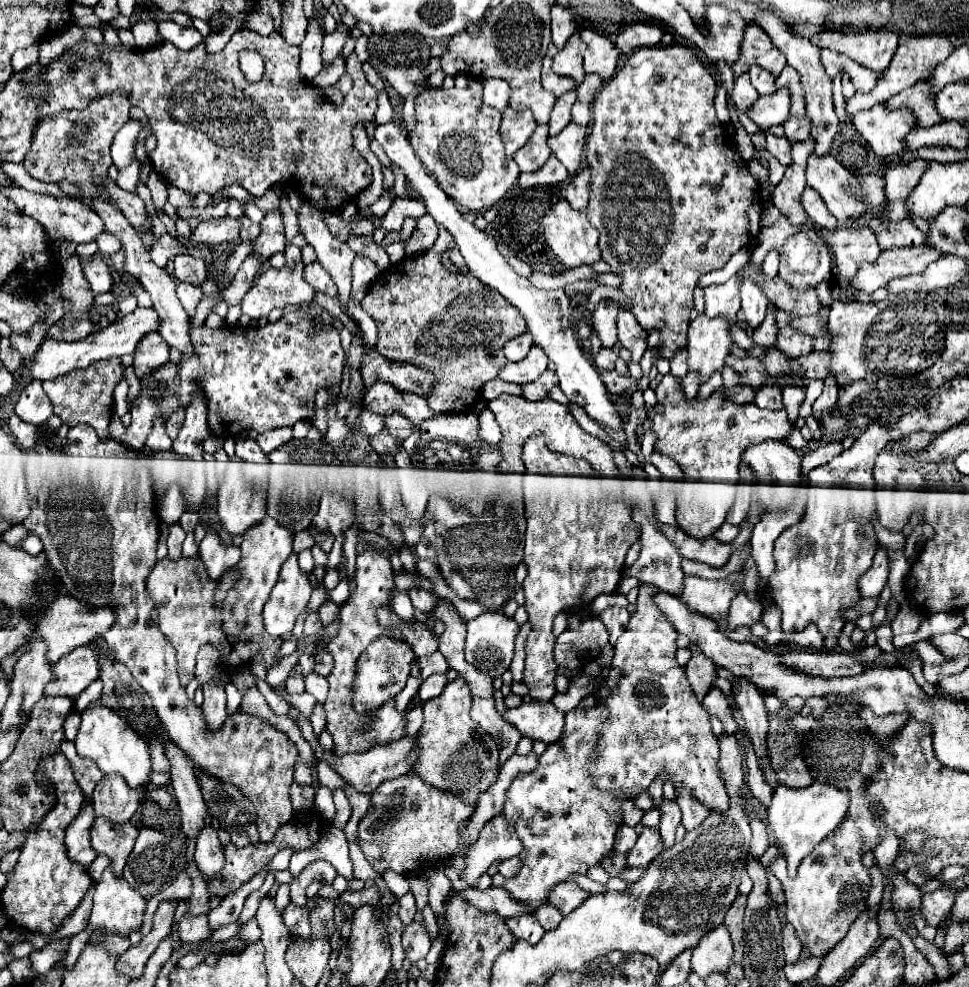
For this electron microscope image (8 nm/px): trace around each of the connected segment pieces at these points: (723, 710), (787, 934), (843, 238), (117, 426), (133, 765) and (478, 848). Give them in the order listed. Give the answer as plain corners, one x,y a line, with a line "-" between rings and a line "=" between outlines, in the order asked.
712,688
704,700
702,700
702,706
704,710
710,714
710,716
716,716
722,724
724,724
724,732
726,734
734,734
738,730
734,718
732,718
732,710
730,710
730,704
726,700
726,696
722,694
720,688
=
784,924
782,928
782,948
784,948
784,954
786,954
786,962
796,962
798,956
800,956
800,950
802,950
802,942
798,940
796,932
794,932
794,926
792,924
=
868,226
822,230
822,238
836,258
836,270
842,278
850,280
864,262
876,262
880,246
=
114,416
114,418
110,420
110,438
116,440
116,442
122,442
120,438
124,438
124,432
126,432
126,426
122,424
120,418
=
90,704
80,712
80,728
76,734
76,750
82,758
92,758
104,774
120,774
128,786
148,784
150,774
150,752
148,744
112,710
102,704
=
496,816
480,830
480,838
472,846
472,854
466,854
466,868
462,870
462,878
476,886
476,880
488,870
492,862
502,862
506,858
518,856
524,850
516,828
506,822
506,818

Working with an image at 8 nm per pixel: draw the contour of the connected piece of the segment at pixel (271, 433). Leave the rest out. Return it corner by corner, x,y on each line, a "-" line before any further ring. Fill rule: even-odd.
284,426
284,428
274,428
274,430
268,430
264,434
258,434
258,444
262,448
262,452
270,454
272,450
276,450
278,446
286,444
288,440
292,440
292,428

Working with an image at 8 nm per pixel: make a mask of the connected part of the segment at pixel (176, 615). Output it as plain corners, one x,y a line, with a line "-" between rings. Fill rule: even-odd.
268,516
250,530
246,530
242,542
242,558
238,562
240,580
226,594
222,604
214,602
212,592
216,588
216,582
208,578
202,562
194,558
182,558
178,562
164,558
156,562
146,580
146,592
154,600
154,606
158,610
160,632
176,648
180,682
184,686
194,678
196,654
200,644
206,642
214,644
220,650
220,658
226,666
242,666
250,662
258,652
264,654
264,662
268,668
276,664
276,652
282,640
270,636
264,630
262,606
278,580
280,566
292,554
292,538
294,534
290,530
286,530
274,518

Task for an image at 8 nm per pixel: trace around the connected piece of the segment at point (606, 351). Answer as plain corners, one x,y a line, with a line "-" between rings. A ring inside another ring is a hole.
616,342
612,348
602,348
600,354
598,354
598,358
594,360
596,368
598,370
614,370
614,362
616,362
616,358
620,354
620,348
622,348
620,342

